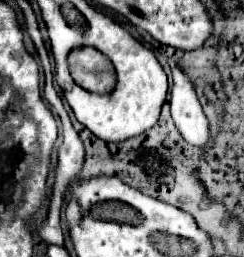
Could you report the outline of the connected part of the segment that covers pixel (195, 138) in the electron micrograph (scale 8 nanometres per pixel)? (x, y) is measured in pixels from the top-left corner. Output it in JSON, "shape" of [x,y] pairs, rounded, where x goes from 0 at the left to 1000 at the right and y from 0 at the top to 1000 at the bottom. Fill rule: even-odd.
{"shape":[[[680,226],[680,233],[705,272],[697,412],[705,412],[713,482],[762,553],[779,553],[795,568],[836,568],[861,545],[852,467],[828,436],[795,335],[787,335],[779,304],[746,280],[746,265],[721,249],[713,226]]]}

